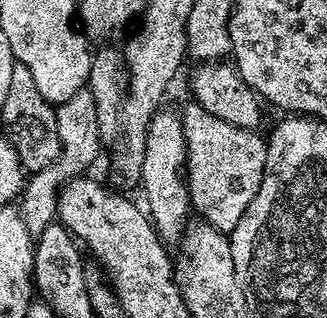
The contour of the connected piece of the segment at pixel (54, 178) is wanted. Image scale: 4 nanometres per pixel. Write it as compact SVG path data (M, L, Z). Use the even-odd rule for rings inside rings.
M83 90L72 94L68 102L57 105L56 134L60 140L60 154L44 170L33 173L25 181L20 197L20 211L28 230L37 234L44 226L55 223L58 214L58 195L60 191L75 177L81 177L86 167L98 156L98 148L103 147L100 130L96 126L96 102L92 102L92 94Z

